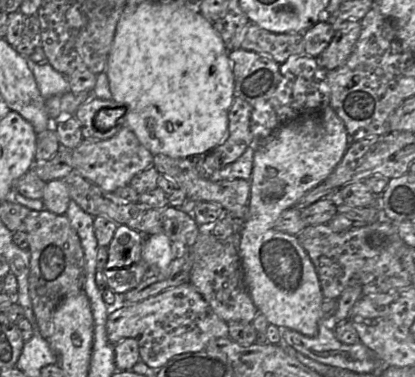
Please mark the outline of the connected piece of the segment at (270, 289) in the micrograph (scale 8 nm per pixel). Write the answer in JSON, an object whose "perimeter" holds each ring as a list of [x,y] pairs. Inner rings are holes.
{"perimeter":[[[331,105],[315,115],[302,116],[279,127],[269,137],[258,143],[254,154],[251,177],[249,213],[239,231],[238,251],[245,275],[245,282],[253,303],[269,324],[280,329],[295,330],[306,336],[315,336],[322,318],[324,301],[315,267],[296,236],[275,229],[282,212],[292,208],[307,192],[324,183],[344,157],[350,143],[344,122]]]}

